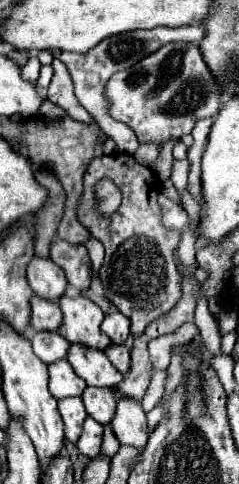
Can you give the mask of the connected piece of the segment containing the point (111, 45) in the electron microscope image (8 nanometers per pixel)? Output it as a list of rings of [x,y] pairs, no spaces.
[[[188,25],[188,27],[178,27],[178,29],[156,27],[156,29],[150,29],[150,31],[132,31],[132,33],[122,33],[122,35],[116,35],[116,37],[108,37],[108,39],[100,41],[100,45],[96,45],[94,49],[90,49],[88,53],[84,53],[78,59],[80,61],[78,65],[76,65],[76,53],[64,53],[64,51],[56,49],[56,51],[52,51],[52,55],[56,59],[60,59],[68,67],[68,71],[72,75],[72,81],[74,81],[74,89],[76,89],[76,97],[78,97],[80,105],[94,117],[94,121],[98,123],[98,127],[110,139],[114,139],[114,143],[118,145],[120,151],[132,155],[140,143],[136,139],[136,133],[128,125],[124,125],[124,123],[120,123],[120,121],[116,121],[116,119],[110,117],[110,113],[108,113],[108,97],[104,93],[108,79],[116,71],[132,67],[134,63],[142,61],[146,55],[158,51],[162,45],[166,45],[170,41],[190,41],[190,43],[198,45],[202,41],[202,37],[204,37],[204,27],[202,25]]]

